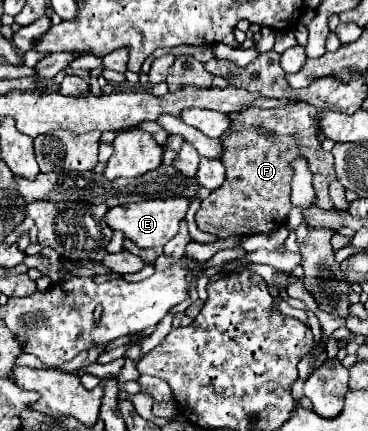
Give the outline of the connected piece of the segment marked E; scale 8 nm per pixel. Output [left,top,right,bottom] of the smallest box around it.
[104,196,190,248]

